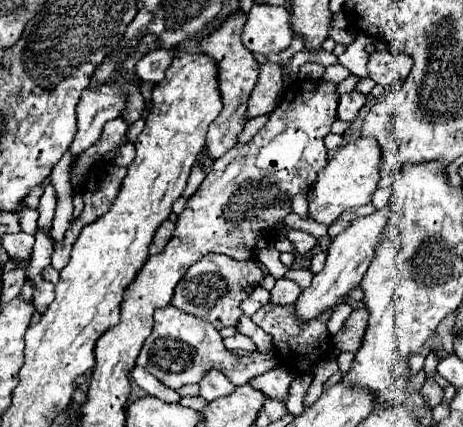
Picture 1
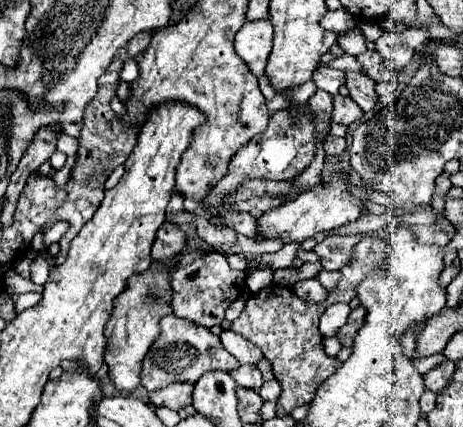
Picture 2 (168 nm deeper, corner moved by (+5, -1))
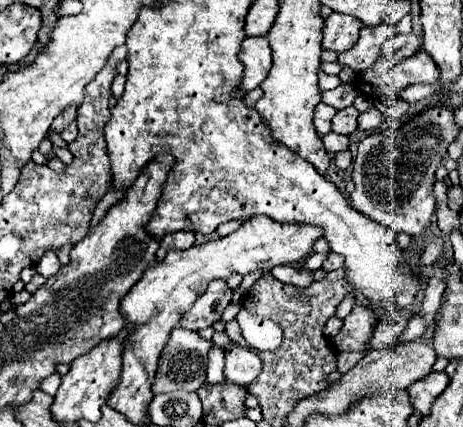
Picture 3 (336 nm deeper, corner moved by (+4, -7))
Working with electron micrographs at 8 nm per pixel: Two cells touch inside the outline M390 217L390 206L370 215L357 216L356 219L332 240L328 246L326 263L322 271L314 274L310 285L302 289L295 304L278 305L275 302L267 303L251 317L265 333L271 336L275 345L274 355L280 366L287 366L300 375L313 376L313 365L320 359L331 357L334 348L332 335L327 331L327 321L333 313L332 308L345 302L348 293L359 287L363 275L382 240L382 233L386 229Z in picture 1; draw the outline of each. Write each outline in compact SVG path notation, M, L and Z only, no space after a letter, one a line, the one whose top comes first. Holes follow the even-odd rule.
M385 206L380 211L374 211L370 215L363 217L357 216L356 219L332 240L328 246L326 263L322 271L314 274L310 285L302 289L296 305L296 318L301 323L315 320L315 317L322 316L327 309L334 308L340 303L345 302L348 293L355 287L359 287L363 275L365 275L369 264L375 255L374 251L378 248L378 243L382 240L382 233L386 229L390 217L390 206Z
M275 302L267 303L261 307L251 317L254 323L258 325L265 333L271 336L273 345L275 345L274 355L280 366L287 366L287 369L292 369L300 375L313 376L313 365L320 359L331 357L331 352L334 348L332 335L327 331L327 321L333 313L332 308L327 309L322 316L315 317L315 320L301 323L296 318L296 305L278 305Z

